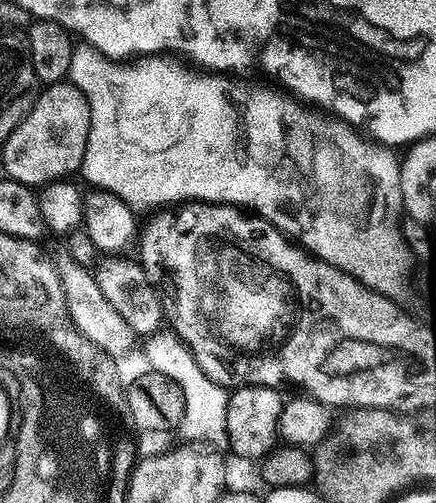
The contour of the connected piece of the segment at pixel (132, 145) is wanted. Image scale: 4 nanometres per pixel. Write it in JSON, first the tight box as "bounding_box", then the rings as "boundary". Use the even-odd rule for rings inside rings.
{"bounding_box":[69,44,200,212],"boundary":[[[86,44],[75,46],[73,60],[69,64],[69,80],[85,96],[91,113],[81,174],[92,182],[90,185],[94,189],[112,193],[139,212],[199,202],[200,71],[182,64],[187,65],[166,53],[116,60]]]}

